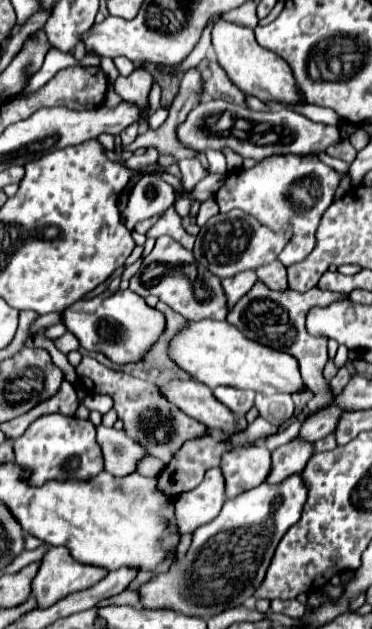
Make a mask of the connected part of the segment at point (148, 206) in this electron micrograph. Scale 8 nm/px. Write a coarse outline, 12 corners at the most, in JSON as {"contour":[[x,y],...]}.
{"contour":[[143,176],[129,194],[123,222],[137,222],[173,206],[173,186]]}

